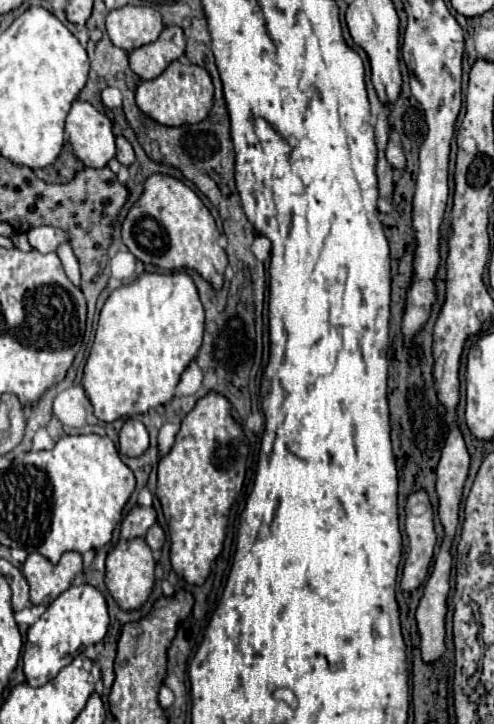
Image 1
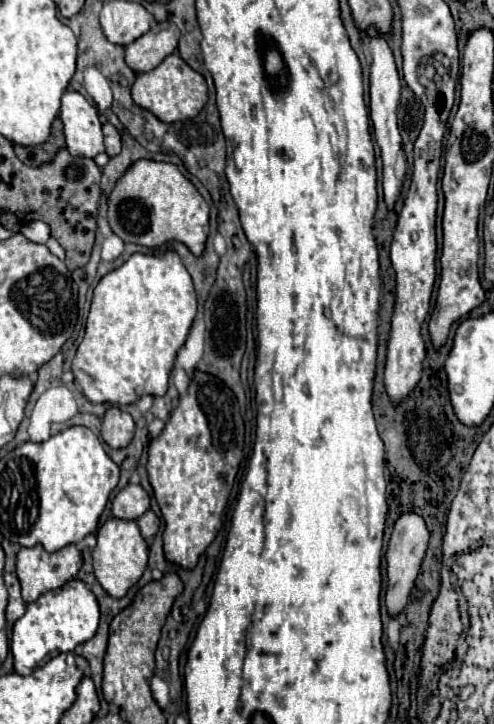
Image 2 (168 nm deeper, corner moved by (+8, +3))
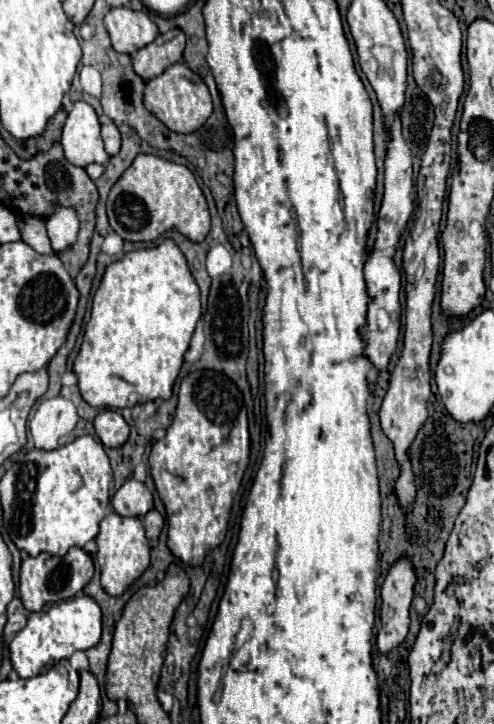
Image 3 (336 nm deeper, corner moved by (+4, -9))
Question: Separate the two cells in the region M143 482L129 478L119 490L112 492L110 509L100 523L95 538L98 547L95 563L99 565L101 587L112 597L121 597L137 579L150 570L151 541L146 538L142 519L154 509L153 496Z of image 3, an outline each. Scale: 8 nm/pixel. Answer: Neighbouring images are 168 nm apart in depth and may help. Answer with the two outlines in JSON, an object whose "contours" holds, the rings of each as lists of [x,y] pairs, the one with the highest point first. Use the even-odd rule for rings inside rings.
{"contours":[[[[134,477],[129,478],[119,490],[112,492],[109,510],[119,516],[143,519],[154,509],[153,496],[145,485]]],[[[108,511],[95,538],[98,547],[95,563],[99,565],[101,587],[112,597],[121,597],[137,579],[150,570],[151,541],[146,538],[142,519],[124,517]]]]}

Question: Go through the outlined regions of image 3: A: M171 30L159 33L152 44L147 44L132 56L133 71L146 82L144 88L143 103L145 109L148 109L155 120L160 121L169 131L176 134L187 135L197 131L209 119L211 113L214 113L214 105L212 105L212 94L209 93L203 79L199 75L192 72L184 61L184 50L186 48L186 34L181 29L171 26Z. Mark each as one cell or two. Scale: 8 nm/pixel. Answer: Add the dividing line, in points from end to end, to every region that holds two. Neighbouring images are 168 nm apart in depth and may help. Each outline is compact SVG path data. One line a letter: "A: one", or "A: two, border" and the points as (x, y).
A: two, border (183, 61), (169, 65), (159, 75), (149, 79), (146, 83)

